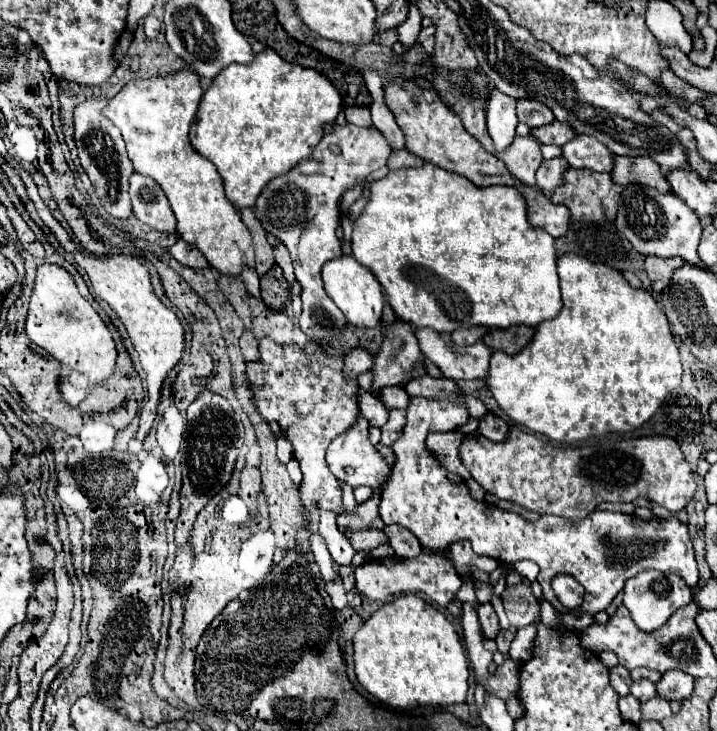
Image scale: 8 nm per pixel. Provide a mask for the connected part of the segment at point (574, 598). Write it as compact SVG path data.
M555 576L551 586L553 586L559 602L565 608L575 610L581 604L581 600L583 600L583 586L577 584L575 578L571 578L571 576Z

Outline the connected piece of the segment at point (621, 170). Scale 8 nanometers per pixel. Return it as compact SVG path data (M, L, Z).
M613 156L615 158L615 170L613 170L613 180L621 186L629 184L641 184L641 186L651 186L657 192L663 194L673 194L671 186L667 184L665 176L661 174L659 166L653 160L647 158L629 158L629 156Z

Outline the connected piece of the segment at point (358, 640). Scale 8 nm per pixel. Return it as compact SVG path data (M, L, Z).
M399 596L381 606L353 636L359 684L379 702L397 710L465 702L469 662L451 622L417 596Z

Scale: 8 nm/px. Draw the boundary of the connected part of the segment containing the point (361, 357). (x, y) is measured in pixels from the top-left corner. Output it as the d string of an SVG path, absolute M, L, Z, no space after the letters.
M353 350L351 354L345 356L345 368L343 368L343 376L347 378L357 378L359 374L367 372L373 368L373 358L367 350Z

